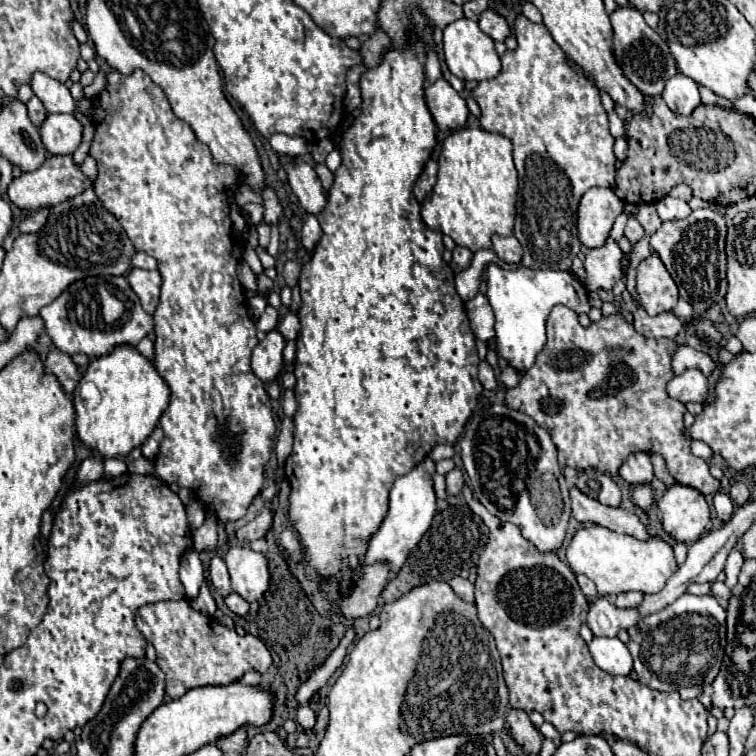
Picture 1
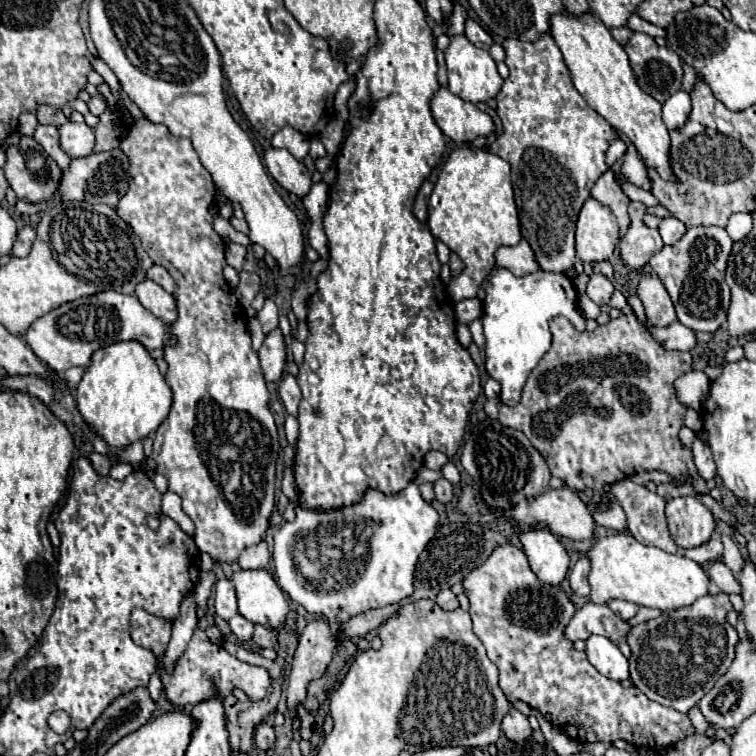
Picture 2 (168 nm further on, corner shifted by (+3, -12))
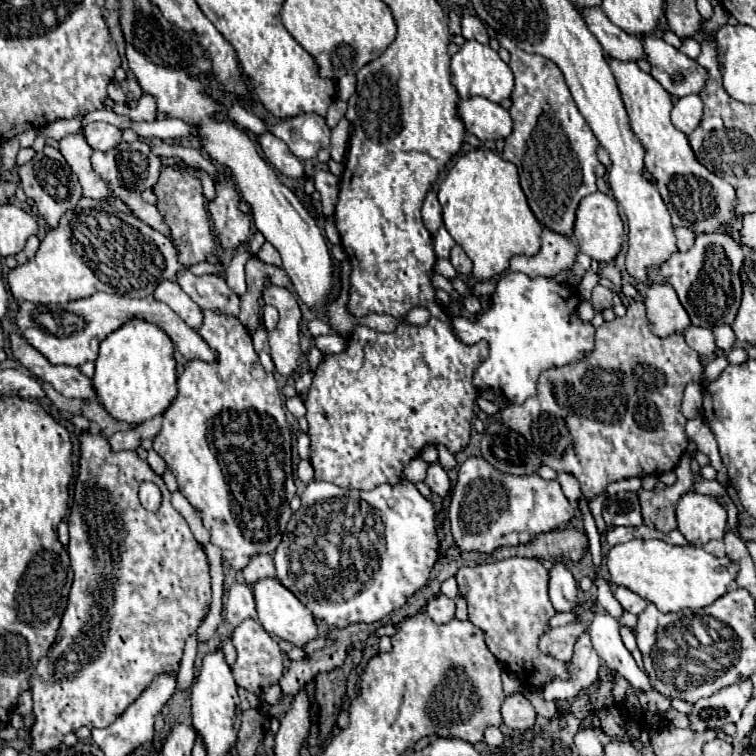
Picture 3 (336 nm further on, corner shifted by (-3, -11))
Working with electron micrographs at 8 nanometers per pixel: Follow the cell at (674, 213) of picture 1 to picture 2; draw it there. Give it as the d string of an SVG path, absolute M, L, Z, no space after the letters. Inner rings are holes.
M674 216L664 218L662 224L658 226L658 230L660 230L664 244L676 244L686 234L686 226L680 220L676 220Z

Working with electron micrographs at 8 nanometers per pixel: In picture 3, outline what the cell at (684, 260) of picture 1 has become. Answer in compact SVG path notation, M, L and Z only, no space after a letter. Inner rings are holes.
M700 233L694 245L682 253L676 251L662 267L660 275L666 283L674 287L682 307L688 311L692 325L712 329L716 325L732 325L740 299L740 267L744 261L744 251L736 239L726 233Z

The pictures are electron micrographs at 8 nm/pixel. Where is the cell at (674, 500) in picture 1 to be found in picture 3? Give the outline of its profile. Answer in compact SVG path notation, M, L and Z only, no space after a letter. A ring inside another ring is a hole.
M688 491L676 507L678 531L688 543L704 547L712 539L722 539L726 533L726 509L714 497Z

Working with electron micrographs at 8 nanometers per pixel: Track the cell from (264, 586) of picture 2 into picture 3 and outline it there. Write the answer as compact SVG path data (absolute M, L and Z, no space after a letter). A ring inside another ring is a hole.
M276 577L270 579L260 579L258 583L254 583L254 599L256 599L256 613L258 619L262 623L262 627L278 639L286 639L298 647L302 647L306 641L316 637L316 623L312 613L294 597L294 593L290 593Z

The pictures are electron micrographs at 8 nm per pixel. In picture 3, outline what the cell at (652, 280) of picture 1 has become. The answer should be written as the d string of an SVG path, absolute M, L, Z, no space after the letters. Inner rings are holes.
M654 283L646 293L646 309L650 329L658 337L668 337L670 333L682 333L688 325L688 313L682 309L676 291L668 283Z

